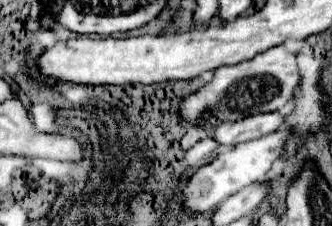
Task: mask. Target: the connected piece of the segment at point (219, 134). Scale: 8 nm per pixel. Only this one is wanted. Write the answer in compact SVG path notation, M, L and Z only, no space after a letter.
M266 113L266 115L252 115L236 123L222 123L212 131L212 139L216 145L238 145L250 139L258 139L276 131L282 125L282 115Z

